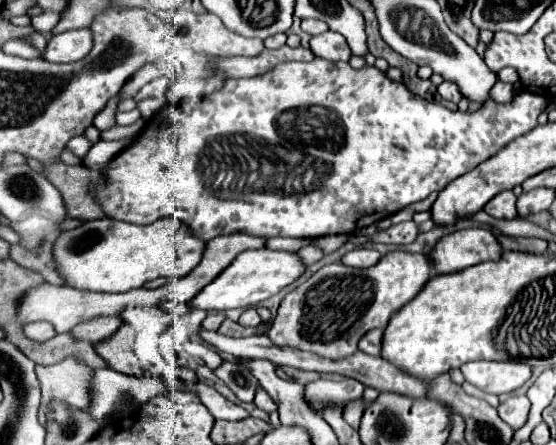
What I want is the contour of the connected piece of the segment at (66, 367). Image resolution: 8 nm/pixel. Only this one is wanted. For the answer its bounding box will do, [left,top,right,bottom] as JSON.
[36,356,94,424]

